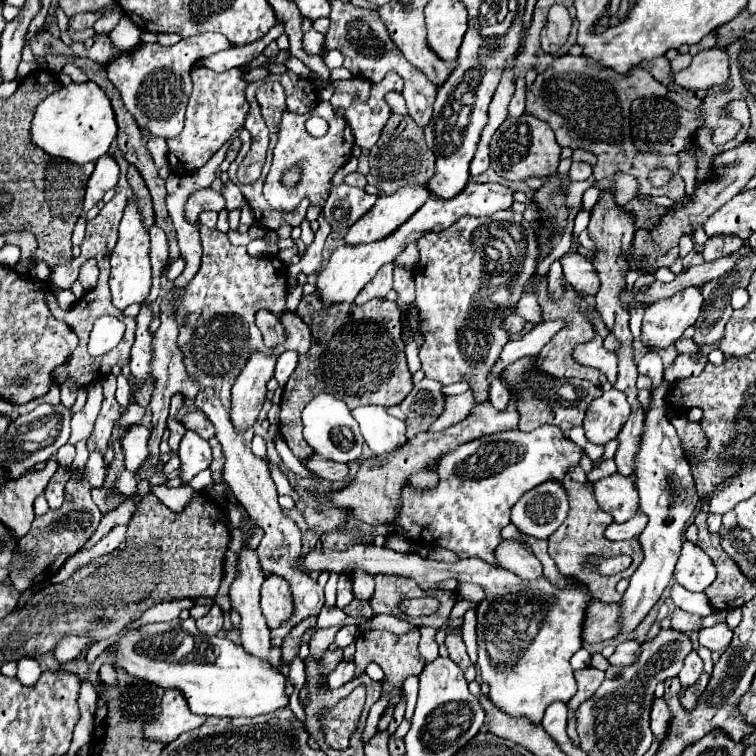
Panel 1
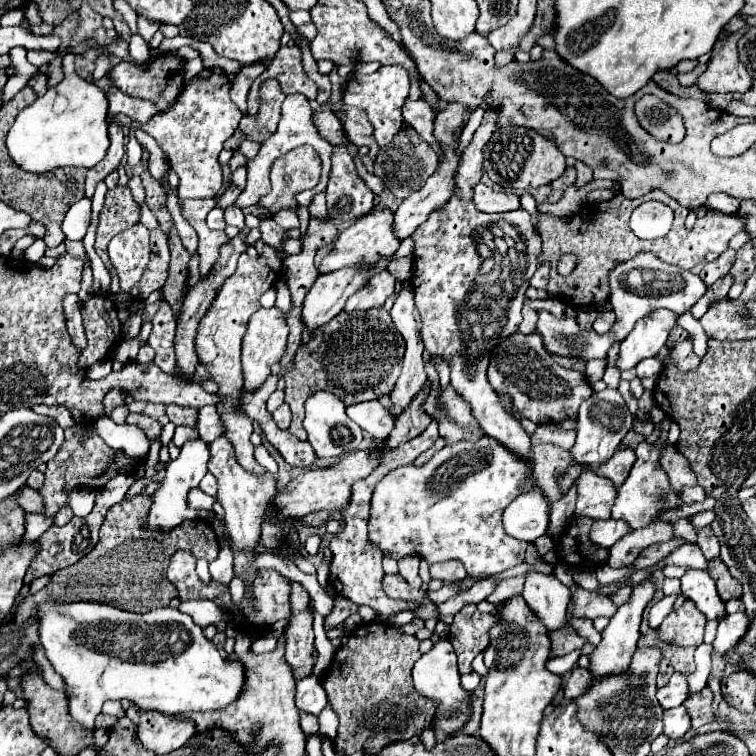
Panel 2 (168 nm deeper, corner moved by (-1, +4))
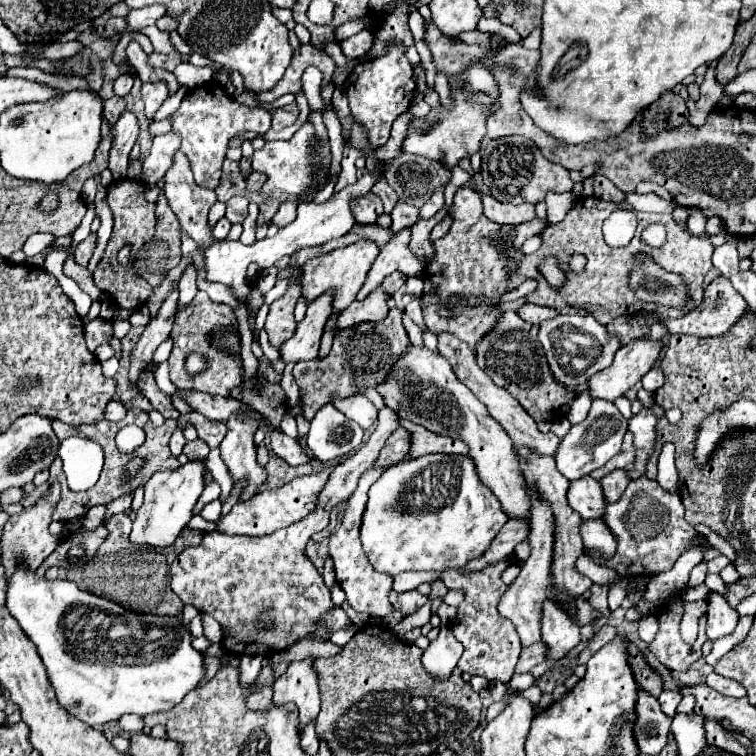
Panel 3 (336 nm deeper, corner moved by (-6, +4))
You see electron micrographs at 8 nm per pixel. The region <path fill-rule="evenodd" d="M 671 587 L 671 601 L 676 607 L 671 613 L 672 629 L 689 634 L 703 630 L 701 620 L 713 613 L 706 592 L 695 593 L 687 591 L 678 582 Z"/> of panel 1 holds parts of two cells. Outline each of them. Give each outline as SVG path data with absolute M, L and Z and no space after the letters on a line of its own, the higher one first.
M678 582L673 583L672 586L670 597L674 607L700 615L701 618L713 613L714 610L711 608L706 592L695 593L687 591Z
M675 608L672 612L671 625L672 629L678 630L679 632L689 634L691 632L700 632L703 630L701 625L702 618L700 615L683 611L683 609Z

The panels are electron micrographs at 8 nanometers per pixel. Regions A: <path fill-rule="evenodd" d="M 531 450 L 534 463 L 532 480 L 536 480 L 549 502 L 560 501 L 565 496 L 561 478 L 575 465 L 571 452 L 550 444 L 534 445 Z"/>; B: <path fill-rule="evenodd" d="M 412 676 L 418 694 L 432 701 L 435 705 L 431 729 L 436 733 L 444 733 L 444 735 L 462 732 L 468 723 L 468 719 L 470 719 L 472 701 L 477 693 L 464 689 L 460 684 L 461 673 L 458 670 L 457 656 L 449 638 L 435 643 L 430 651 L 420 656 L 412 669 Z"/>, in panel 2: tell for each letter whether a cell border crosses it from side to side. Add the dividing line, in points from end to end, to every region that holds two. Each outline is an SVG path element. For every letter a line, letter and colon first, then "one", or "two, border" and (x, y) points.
A: one
B: one

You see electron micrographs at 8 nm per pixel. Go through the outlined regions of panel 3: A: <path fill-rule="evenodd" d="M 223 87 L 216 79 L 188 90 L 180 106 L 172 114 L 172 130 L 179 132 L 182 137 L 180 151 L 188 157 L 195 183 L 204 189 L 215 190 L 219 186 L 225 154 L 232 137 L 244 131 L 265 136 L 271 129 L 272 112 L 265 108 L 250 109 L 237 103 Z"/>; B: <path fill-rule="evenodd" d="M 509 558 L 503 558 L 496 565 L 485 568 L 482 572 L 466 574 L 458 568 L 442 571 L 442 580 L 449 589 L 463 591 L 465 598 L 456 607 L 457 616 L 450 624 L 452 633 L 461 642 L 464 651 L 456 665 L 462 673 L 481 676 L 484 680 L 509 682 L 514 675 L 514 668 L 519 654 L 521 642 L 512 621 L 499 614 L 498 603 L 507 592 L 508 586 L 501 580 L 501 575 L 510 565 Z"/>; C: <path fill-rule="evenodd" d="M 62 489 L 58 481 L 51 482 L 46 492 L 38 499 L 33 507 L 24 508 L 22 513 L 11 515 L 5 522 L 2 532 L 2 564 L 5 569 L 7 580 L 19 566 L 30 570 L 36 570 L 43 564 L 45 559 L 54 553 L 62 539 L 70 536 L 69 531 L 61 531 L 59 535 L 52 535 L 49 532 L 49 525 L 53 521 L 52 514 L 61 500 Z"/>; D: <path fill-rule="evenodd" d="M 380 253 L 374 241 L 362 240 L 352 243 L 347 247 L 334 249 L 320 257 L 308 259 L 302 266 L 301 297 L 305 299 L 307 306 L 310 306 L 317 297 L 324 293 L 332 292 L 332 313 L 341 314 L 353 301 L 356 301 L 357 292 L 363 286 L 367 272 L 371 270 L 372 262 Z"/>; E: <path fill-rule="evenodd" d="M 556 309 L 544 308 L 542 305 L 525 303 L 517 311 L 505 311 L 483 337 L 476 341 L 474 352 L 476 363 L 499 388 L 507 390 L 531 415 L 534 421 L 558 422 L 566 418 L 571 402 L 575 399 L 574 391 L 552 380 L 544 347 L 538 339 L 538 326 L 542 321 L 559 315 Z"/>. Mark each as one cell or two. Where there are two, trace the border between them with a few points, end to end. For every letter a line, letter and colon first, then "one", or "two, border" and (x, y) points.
A: one
B: one
C: one
D: one
E: two, border (515, 312), (525, 321), (538, 325)

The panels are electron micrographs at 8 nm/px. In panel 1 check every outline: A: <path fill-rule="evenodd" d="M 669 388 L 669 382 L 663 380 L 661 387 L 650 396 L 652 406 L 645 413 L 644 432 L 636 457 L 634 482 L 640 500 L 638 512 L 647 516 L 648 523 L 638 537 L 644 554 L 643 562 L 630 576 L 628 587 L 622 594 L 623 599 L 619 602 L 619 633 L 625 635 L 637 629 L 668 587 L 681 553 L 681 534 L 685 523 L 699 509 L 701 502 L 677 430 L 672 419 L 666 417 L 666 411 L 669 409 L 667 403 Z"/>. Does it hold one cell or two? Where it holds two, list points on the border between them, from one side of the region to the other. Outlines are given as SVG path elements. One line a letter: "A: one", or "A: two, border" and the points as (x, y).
A: one

